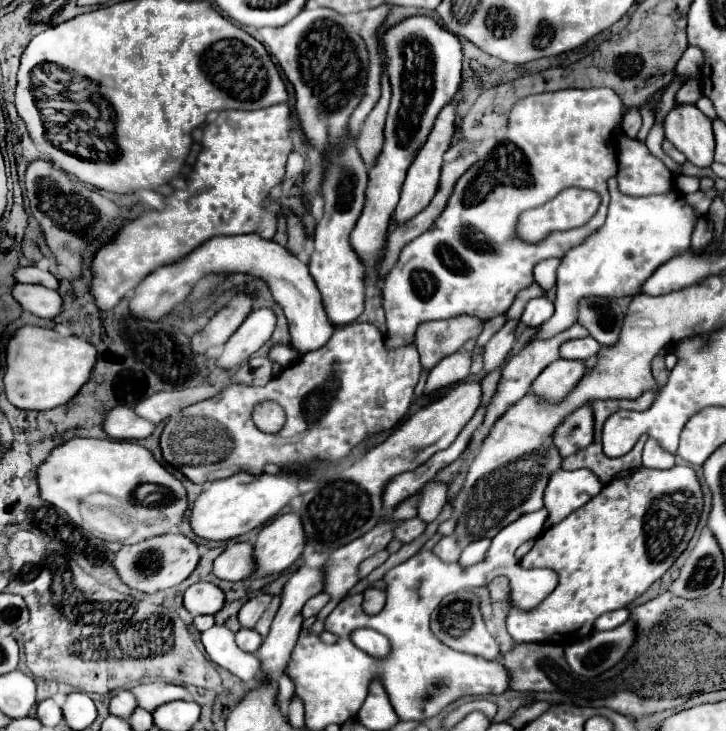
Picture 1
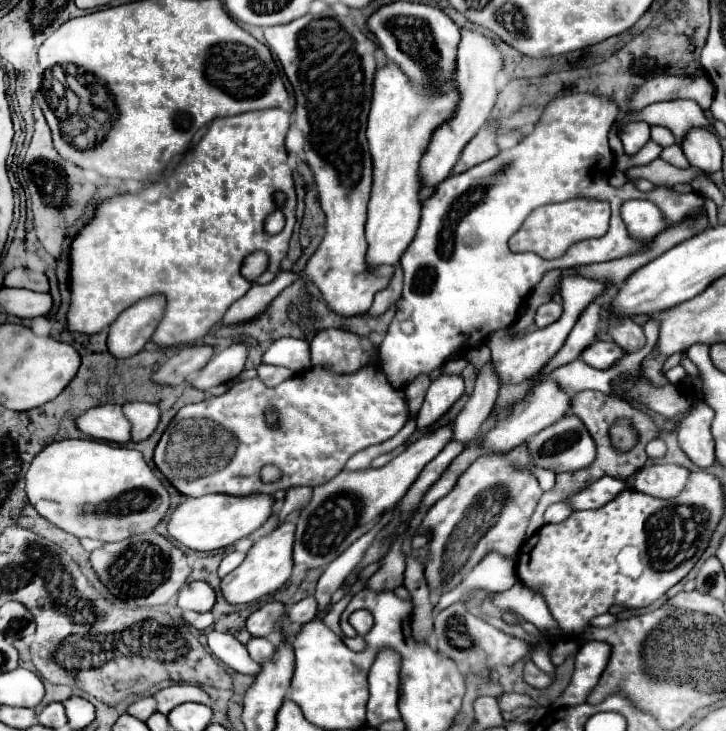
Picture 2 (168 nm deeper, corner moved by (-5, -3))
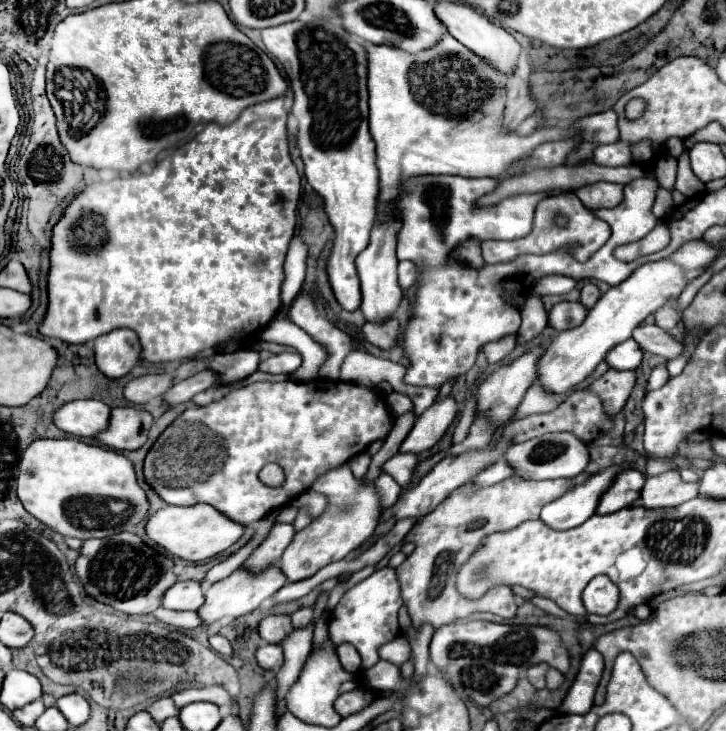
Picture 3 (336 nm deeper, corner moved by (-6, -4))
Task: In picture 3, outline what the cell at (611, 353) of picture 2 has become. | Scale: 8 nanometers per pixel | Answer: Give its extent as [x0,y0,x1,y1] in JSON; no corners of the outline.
[606,338,642,370]

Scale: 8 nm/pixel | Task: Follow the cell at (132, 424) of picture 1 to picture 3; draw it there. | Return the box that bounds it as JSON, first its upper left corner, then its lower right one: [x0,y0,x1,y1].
[52,400,110,438]

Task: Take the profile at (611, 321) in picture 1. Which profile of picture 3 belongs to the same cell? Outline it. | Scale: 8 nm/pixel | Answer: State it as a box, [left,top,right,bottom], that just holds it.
[632,324,684,360]

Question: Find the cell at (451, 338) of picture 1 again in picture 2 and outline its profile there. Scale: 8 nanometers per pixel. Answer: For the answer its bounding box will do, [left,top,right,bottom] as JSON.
[405,373,431,417]

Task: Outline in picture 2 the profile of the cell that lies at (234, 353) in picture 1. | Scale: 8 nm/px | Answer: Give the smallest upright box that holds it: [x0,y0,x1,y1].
[193,343,249,391]

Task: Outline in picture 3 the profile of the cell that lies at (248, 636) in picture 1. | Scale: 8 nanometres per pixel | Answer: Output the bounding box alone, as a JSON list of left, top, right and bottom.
[256,644,284,670]

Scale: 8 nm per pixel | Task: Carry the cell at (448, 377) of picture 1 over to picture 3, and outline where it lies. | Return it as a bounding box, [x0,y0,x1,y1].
[398,396,456,454]

